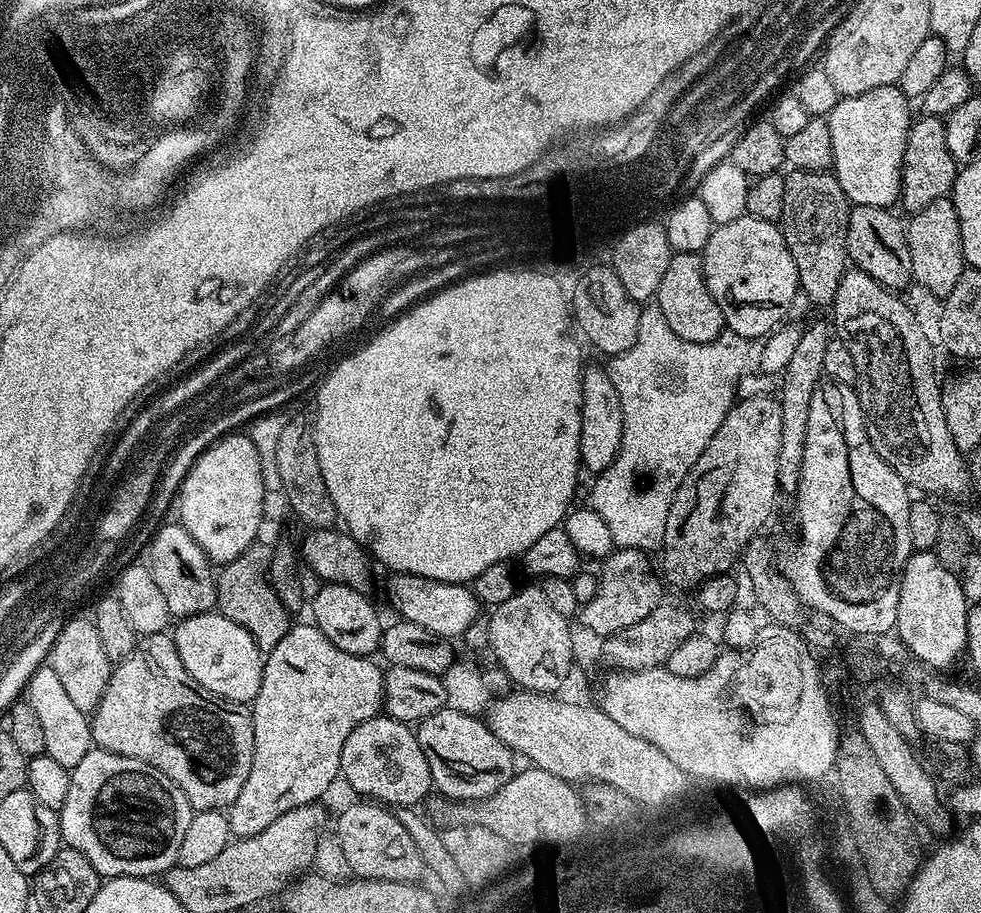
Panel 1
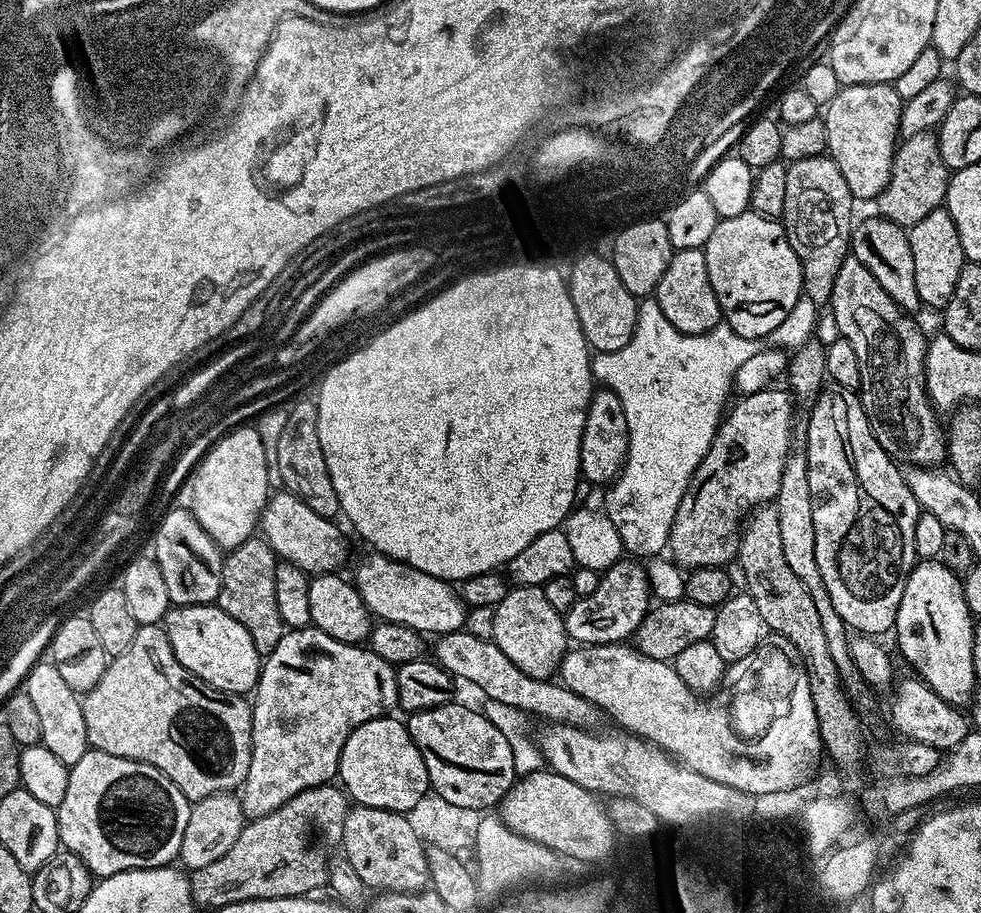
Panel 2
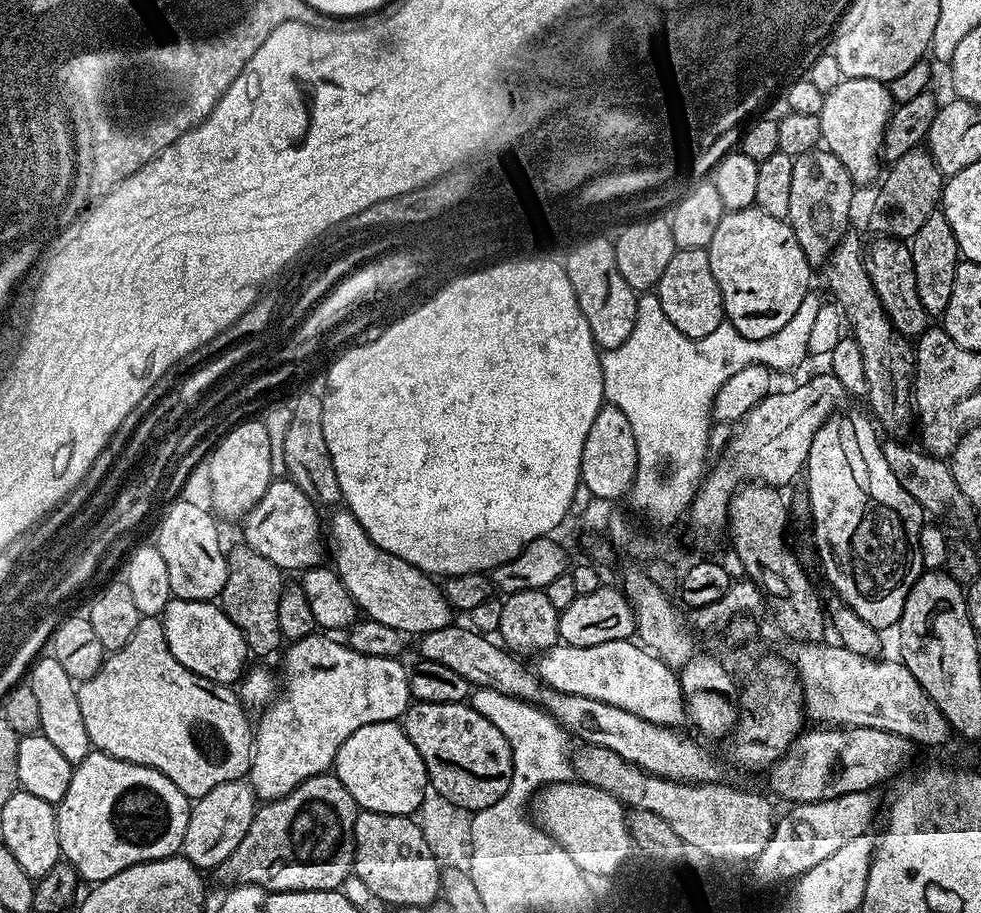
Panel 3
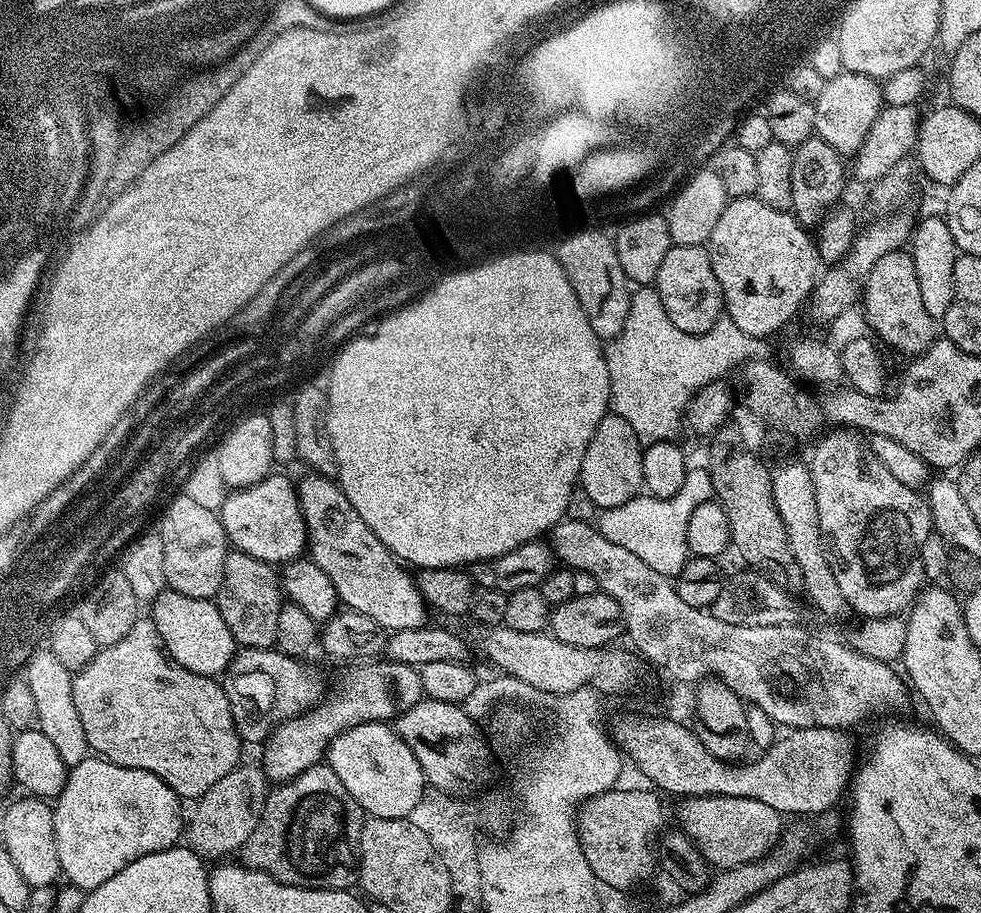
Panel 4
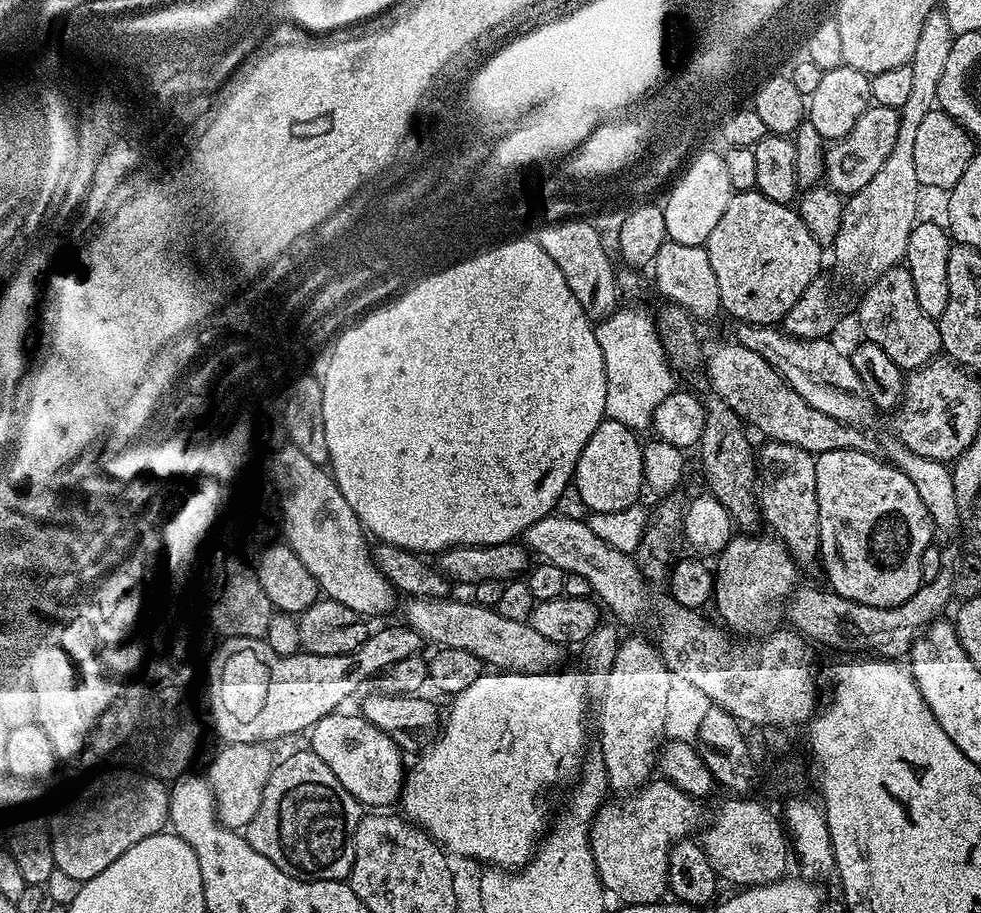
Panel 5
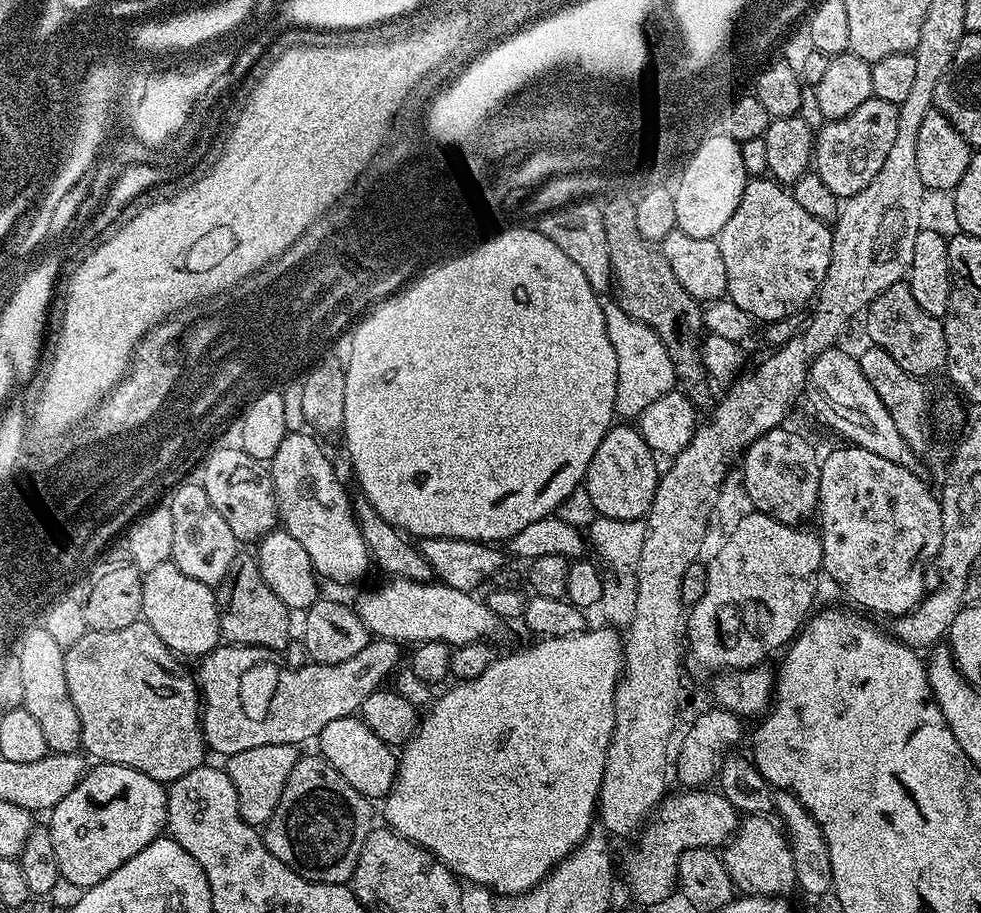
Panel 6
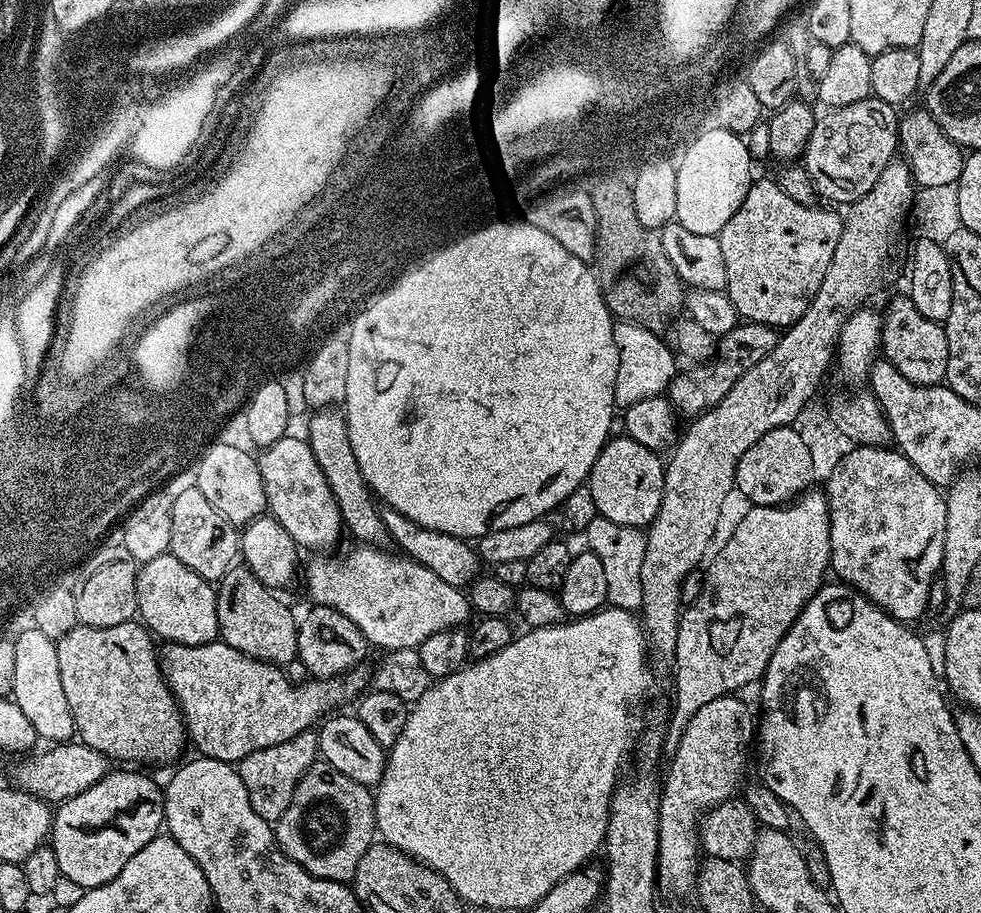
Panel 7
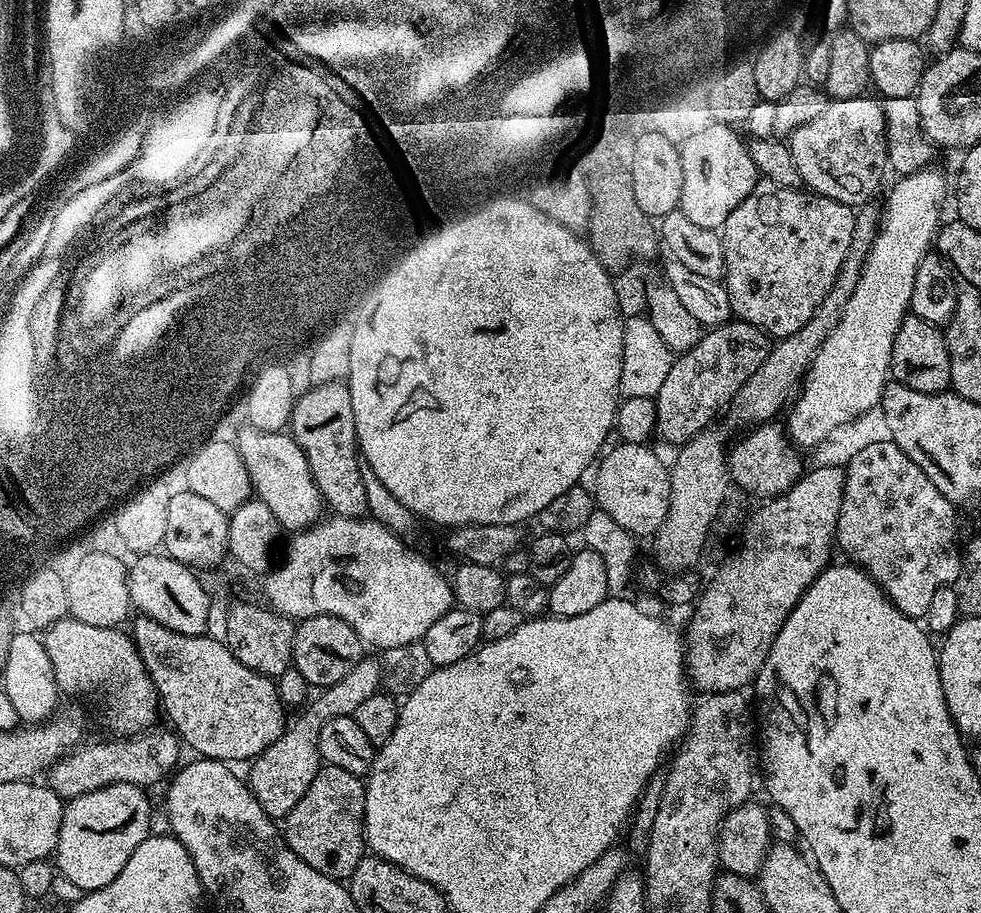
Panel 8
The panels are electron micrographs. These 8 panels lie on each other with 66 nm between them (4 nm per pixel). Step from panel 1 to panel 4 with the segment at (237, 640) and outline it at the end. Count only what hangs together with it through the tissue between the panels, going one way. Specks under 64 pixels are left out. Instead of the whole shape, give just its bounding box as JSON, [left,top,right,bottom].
[150,590,238,677]

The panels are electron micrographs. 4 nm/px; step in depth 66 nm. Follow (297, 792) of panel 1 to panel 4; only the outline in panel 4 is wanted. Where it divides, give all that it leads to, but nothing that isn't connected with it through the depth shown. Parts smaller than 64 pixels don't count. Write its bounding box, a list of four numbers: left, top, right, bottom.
[262,662,425,782]

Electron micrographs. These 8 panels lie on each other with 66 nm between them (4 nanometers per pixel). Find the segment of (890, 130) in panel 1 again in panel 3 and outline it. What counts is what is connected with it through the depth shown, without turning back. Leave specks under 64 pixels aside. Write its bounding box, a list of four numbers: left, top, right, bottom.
[820,78,894,186]

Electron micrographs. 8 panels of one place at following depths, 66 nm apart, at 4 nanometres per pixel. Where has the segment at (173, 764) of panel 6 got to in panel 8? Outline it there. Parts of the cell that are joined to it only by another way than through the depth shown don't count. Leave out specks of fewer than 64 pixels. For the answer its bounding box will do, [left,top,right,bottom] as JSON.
[42,618,157,738]

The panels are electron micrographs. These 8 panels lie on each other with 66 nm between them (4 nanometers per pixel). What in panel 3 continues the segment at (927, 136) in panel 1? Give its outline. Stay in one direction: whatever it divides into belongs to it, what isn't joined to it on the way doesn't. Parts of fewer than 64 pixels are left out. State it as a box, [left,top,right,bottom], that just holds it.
[868,147,944,241]

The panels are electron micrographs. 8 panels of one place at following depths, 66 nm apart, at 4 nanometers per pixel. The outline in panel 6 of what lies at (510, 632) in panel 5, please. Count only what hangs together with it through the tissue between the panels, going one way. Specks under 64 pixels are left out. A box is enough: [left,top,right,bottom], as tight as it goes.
[354,578,502,646]

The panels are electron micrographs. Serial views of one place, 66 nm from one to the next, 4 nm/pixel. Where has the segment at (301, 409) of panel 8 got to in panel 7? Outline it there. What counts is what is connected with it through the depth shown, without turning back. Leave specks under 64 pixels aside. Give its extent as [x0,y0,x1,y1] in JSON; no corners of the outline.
[306,407,388,546]

